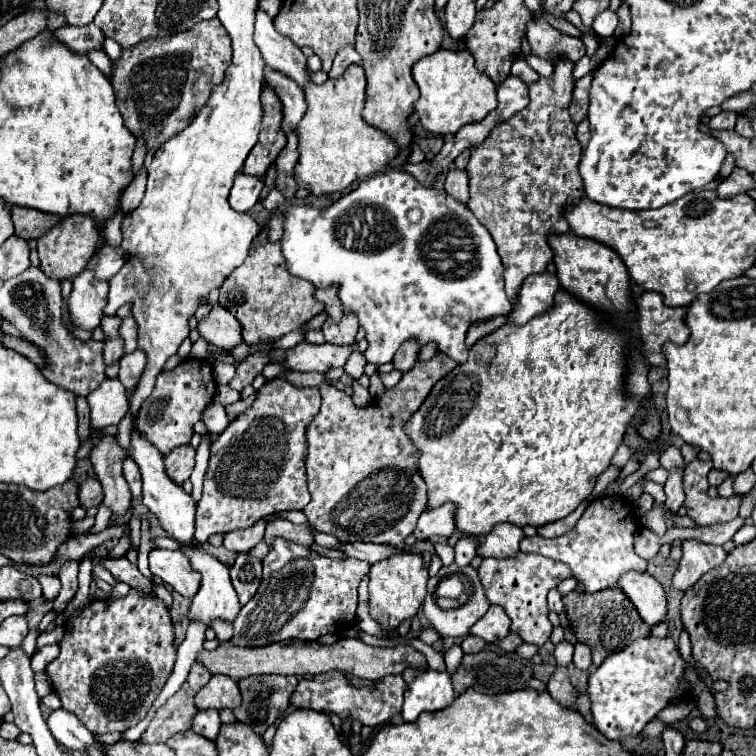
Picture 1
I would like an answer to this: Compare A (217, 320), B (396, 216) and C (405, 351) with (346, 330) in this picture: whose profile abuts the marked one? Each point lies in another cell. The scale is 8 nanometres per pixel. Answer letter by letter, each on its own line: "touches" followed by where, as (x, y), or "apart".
A: apart
B: touches (355, 315)
C: apart

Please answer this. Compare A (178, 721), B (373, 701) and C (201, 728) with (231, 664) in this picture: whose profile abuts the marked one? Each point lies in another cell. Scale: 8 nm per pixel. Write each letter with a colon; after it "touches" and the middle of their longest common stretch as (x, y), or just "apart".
A: touches (204, 666)
B: touches (333, 670)
C: apart

